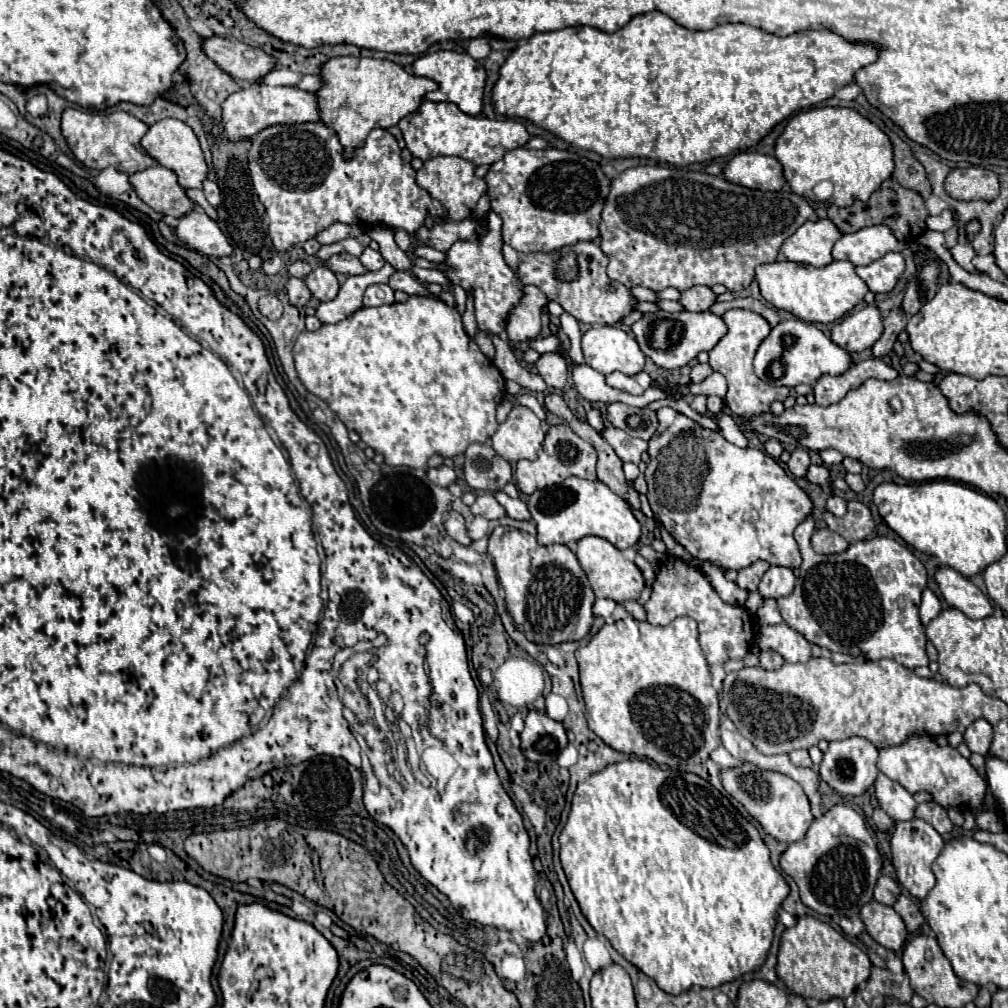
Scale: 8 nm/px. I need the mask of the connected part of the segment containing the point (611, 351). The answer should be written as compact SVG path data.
M594 325L582 335L584 361L592 369L608 375L612 371L622 371L626 375L636 375L644 369L644 353L638 341L620 327Z

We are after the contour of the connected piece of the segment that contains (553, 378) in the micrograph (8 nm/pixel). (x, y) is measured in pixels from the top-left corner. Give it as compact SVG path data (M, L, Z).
M544 353L536 361L538 373L544 377L548 387L562 389L568 379L568 363L560 353Z

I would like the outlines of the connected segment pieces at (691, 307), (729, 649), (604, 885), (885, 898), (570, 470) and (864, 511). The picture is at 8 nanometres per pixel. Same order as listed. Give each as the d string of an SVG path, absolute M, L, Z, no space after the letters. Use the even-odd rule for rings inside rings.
M692 287L682 293L680 303L688 311L708 311L716 303L716 293L710 287Z
M670 555L660 565L658 577L652 585L652 595L644 607L648 613L648 623L652 625L668 625L682 615L692 617L698 623L698 635L700 635L698 641L710 665L724 663L728 659L744 659L756 635L754 617L750 617L750 613L744 607L724 603L716 595L712 585L706 581L700 569L676 559L674 555Z
M628 759L628 761L612 763L606 769L578 783L578 789L572 801L572 811L560 833L560 861L568 877L570 889L584 917L594 927L594 931L598 935L604 935L626 961L636 965L644 975L654 979L662 991L670 995L680 995L688 991L692 985L698 985L704 989L720 987L724 983L738 979L744 973L756 971L766 961L766 955L774 937L774 925L778 921L778 909L790 893L786 879L774 869L770 861L770 849L762 841L758 829L746 817L738 813L738 809L730 803L728 797L724 797L706 779L694 773L660 769L660 767L650 765L646 759Z
M880 875L878 883L876 883L876 889L874 889L874 899L876 899L878 903L892 905L898 895L900 895L900 885L898 885L892 877Z
M552 425L550 431L546 433L538 459L536 461L520 459L516 465L516 485L524 495L532 495L536 489L556 485L570 475L594 481L596 479L596 449L588 441L580 439L568 425Z
M848 501L848 511L842 517L836 517L830 511L824 511L824 521L832 531L842 535L848 543L866 539L876 527L870 507L862 501Z

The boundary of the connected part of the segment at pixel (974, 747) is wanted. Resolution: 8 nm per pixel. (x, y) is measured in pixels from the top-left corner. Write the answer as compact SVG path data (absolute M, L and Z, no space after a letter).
M984 719L974 721L964 733L964 743L970 747L972 753L986 755L990 751L990 743L992 743L992 725Z

